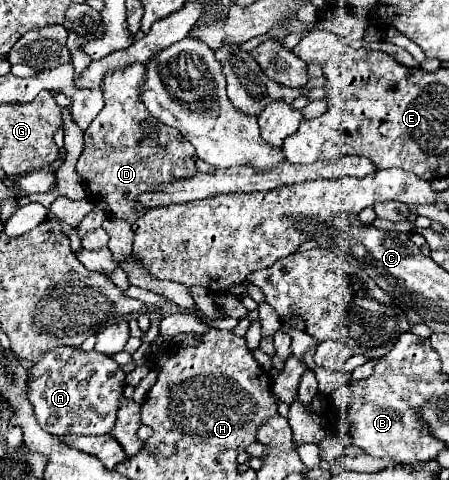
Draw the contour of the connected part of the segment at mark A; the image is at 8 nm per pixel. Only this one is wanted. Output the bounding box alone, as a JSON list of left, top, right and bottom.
[27,346,125,436]

